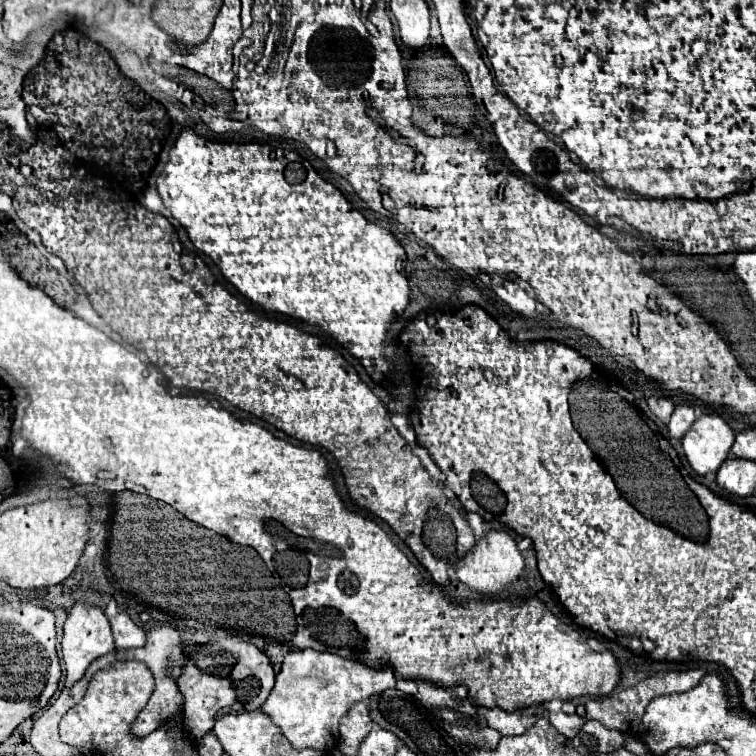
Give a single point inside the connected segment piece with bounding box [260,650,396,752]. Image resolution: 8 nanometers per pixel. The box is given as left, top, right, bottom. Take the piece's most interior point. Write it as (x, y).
(313, 691)

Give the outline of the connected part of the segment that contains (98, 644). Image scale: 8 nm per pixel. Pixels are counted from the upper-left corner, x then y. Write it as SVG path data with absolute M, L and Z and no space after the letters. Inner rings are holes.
M82 602L74 604L72 610L68 612L68 620L64 624L64 638L62 638L62 658L66 664L64 688L78 682L84 676L90 662L94 662L96 658L100 658L112 650L114 650L114 638L112 638L110 622L104 616L104 612L90 604L82 604Z

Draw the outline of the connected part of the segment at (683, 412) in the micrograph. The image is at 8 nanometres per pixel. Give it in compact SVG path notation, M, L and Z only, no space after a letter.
M688 402L678 404L676 410L674 410L674 414L672 414L672 418L670 418L670 422L668 422L670 436L676 438L676 440L680 440L688 432L688 428L694 424L694 420L696 420L696 416L694 416L692 406Z

